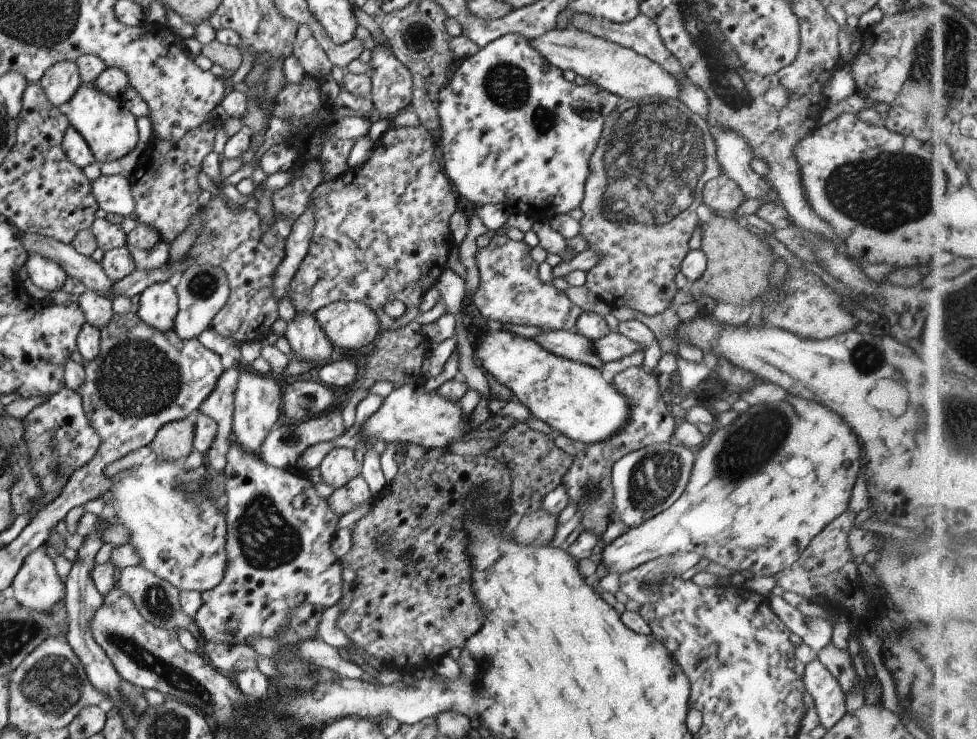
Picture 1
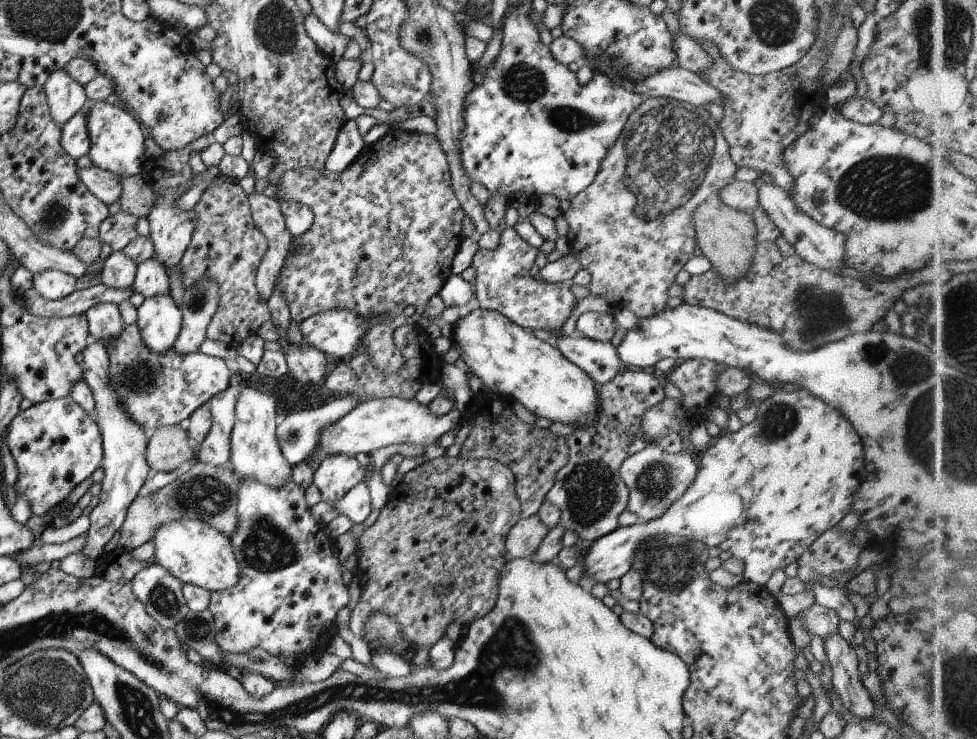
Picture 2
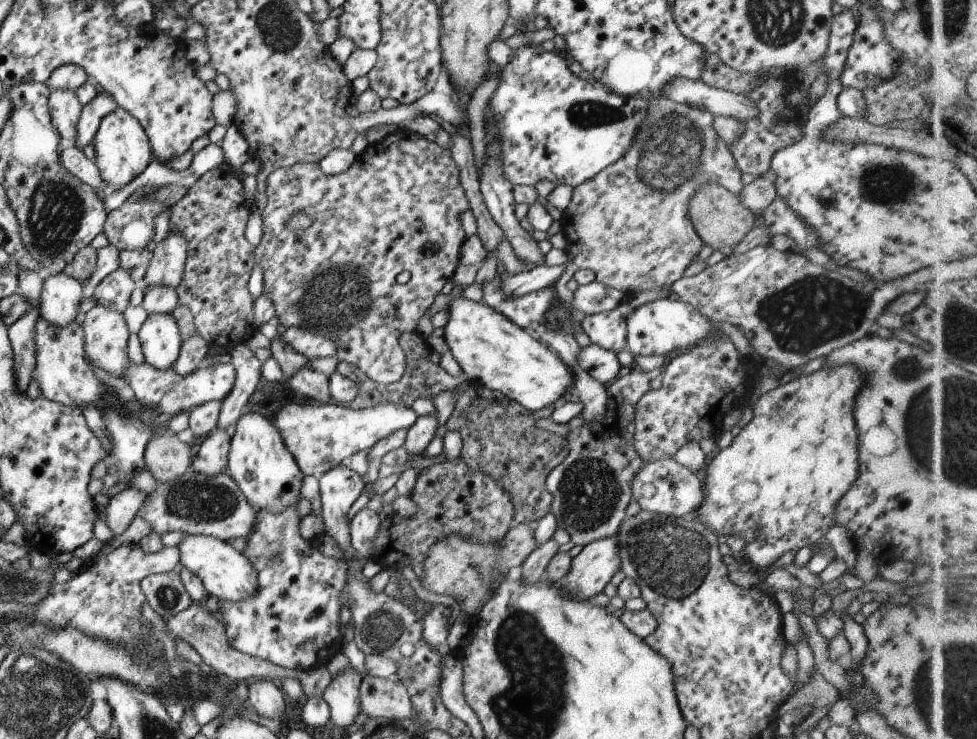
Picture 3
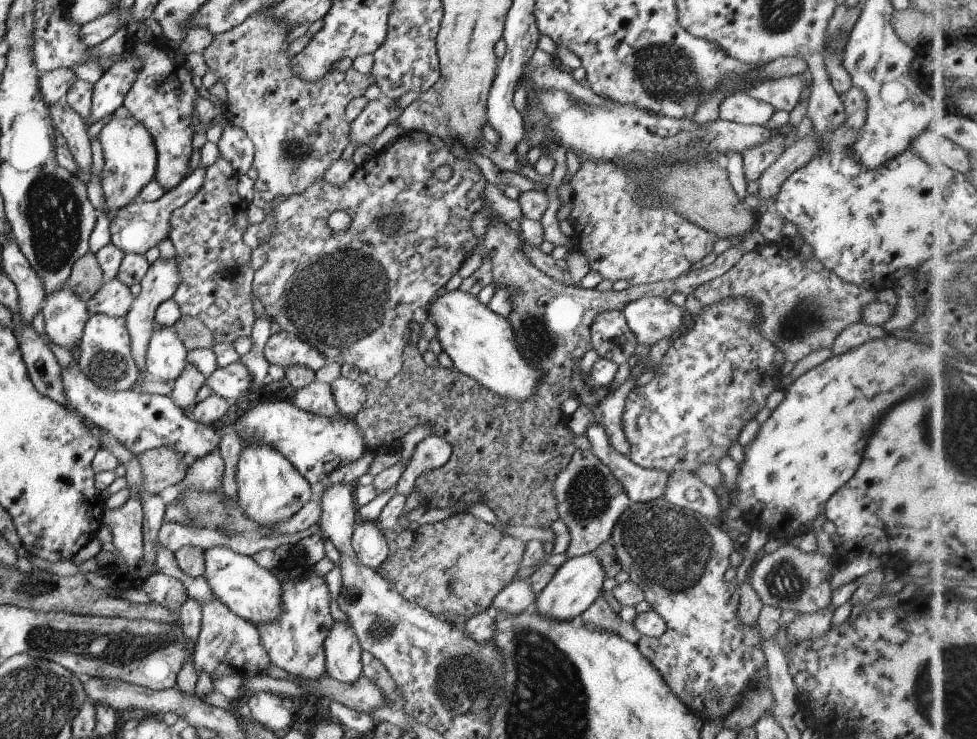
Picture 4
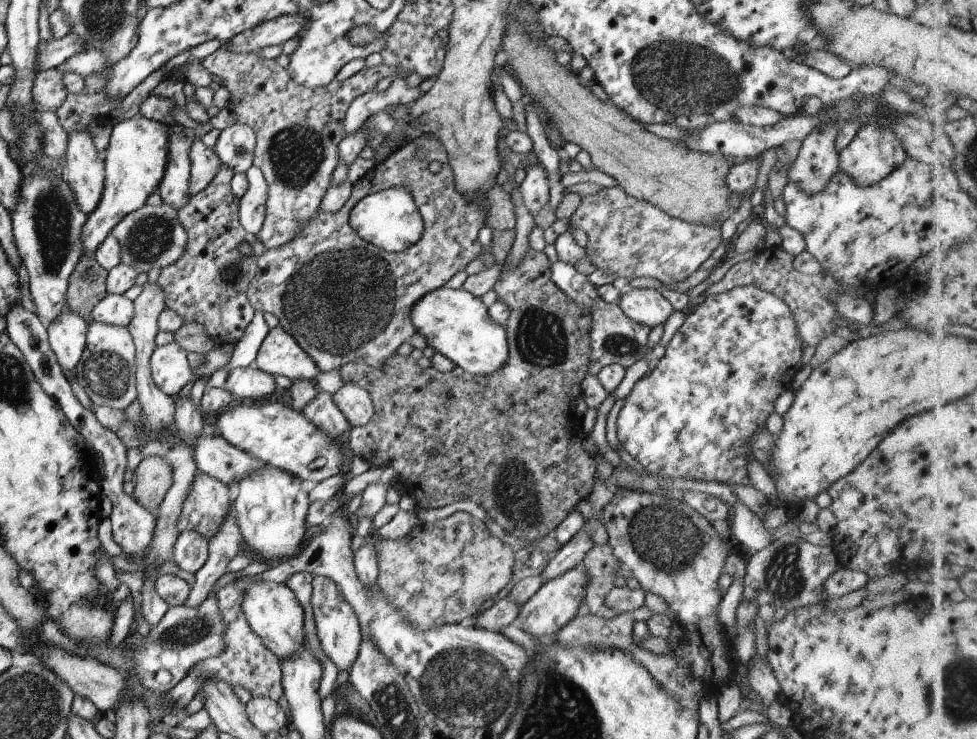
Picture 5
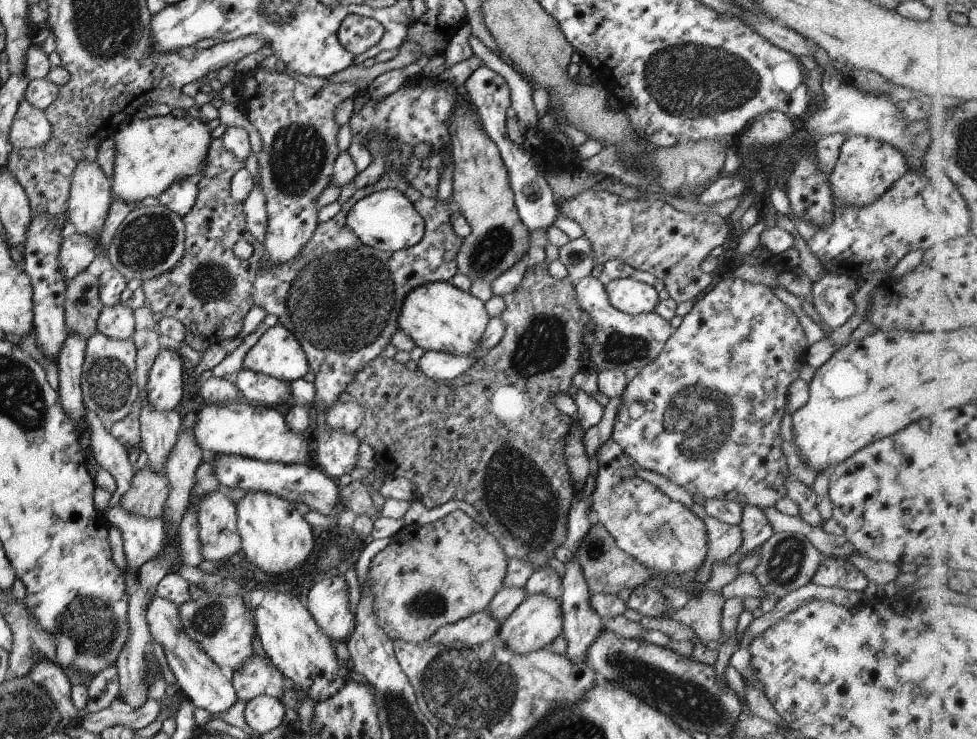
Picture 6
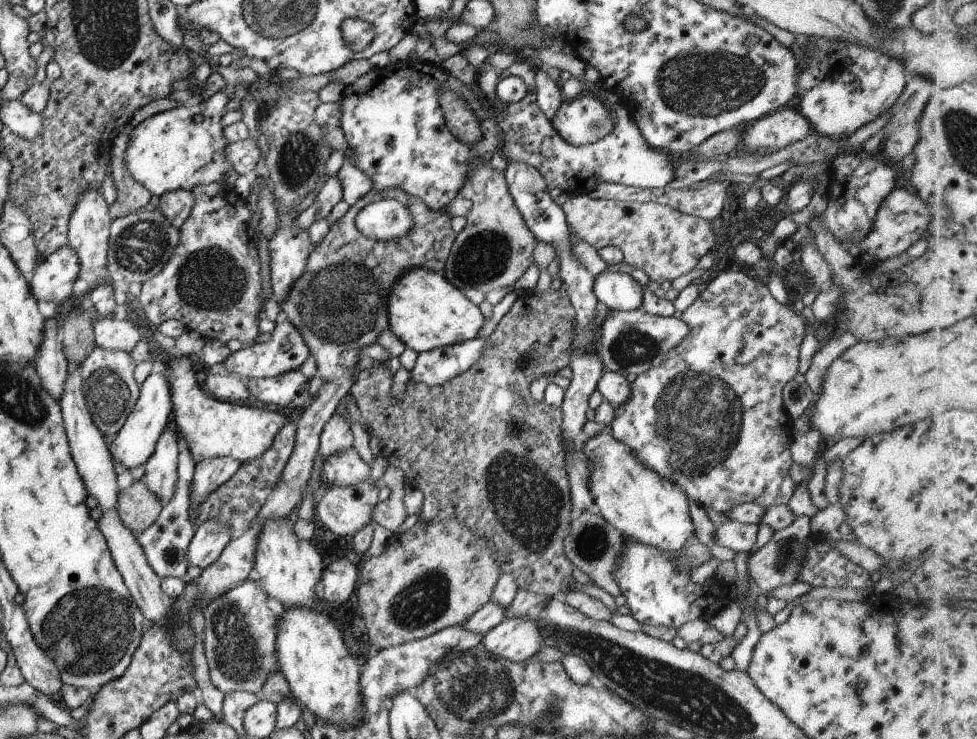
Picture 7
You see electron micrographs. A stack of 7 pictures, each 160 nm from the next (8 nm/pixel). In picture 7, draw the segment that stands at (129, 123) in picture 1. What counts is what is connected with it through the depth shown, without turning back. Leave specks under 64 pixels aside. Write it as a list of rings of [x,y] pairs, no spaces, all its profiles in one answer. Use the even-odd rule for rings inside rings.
[[[220,64],[215,72],[225,80],[226,86],[221,91],[206,100],[192,101],[156,113],[131,129],[123,160],[131,178],[142,184],[151,195],[160,197],[177,189],[191,192],[192,188],[209,183],[231,183],[236,176],[225,156],[228,142],[222,131],[221,117],[237,80],[245,81],[249,86],[256,75],[250,67],[235,70]],[[67,244],[44,258],[32,270],[28,287],[31,296],[43,302],[61,304],[71,294],[71,286],[78,278],[78,258]]]

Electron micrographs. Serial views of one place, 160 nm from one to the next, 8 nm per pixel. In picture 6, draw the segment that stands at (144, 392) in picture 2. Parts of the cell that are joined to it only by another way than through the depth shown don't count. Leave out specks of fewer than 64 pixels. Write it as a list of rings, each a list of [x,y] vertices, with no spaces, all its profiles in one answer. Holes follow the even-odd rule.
[[[240,369],[233,384],[245,399],[263,404],[263,407],[281,405],[282,400],[290,395],[289,383],[251,370]]]

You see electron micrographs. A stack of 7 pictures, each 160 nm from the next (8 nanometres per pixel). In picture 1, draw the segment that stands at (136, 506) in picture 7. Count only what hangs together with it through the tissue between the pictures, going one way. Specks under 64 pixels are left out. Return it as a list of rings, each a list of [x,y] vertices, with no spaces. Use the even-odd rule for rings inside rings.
[[[185,419],[171,421],[154,436],[149,448],[162,461],[182,462],[192,450],[193,423]]]

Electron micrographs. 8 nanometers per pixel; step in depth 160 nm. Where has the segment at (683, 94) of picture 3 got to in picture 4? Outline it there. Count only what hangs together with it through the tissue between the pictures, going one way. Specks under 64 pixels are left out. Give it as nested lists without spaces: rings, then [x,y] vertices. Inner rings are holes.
[[[733,93],[718,105],[718,119],[743,125],[764,125],[771,116],[773,108],[756,100],[746,93]]]

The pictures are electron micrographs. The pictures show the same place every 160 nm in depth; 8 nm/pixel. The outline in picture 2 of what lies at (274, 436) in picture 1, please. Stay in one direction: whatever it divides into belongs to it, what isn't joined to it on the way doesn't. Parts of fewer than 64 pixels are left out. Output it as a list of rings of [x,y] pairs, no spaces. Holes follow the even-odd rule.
[[[341,396],[319,408],[294,411],[281,417],[275,436],[282,457],[291,466],[307,460],[317,444],[319,431],[346,415],[357,403],[351,396]]]

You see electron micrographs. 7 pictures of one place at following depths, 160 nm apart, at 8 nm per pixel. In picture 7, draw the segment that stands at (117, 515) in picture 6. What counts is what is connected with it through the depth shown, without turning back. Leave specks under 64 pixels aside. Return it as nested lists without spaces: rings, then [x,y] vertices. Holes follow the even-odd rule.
[[[177,436],[176,445],[178,457],[176,462],[177,480],[175,483],[173,496],[166,502],[160,510],[157,520],[149,528],[145,528],[141,534],[135,535],[137,544],[143,550],[145,562],[155,575],[161,580],[164,577],[178,578],[186,574],[188,546],[191,543],[194,527],[188,516],[190,510],[190,500],[188,490],[194,471],[194,460],[190,457],[185,441]]]

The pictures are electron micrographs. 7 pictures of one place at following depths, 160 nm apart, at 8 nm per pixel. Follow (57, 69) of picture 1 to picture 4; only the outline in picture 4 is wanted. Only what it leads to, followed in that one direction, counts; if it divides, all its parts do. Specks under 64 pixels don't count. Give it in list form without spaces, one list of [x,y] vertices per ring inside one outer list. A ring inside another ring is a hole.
[[[65,100],[52,103],[48,108],[55,132],[65,140],[70,156],[73,156],[75,160],[76,178],[85,185],[89,182],[91,169],[90,141],[86,134],[87,124],[69,104],[66,104]]]

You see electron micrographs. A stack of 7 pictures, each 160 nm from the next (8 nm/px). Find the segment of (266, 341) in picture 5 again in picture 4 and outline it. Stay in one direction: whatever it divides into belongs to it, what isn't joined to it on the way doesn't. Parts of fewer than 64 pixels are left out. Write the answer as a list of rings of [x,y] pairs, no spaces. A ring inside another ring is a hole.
[[[283,330],[270,336],[262,352],[268,365],[276,365],[283,369],[297,364],[315,373],[327,363],[325,356],[319,354],[315,348]]]

